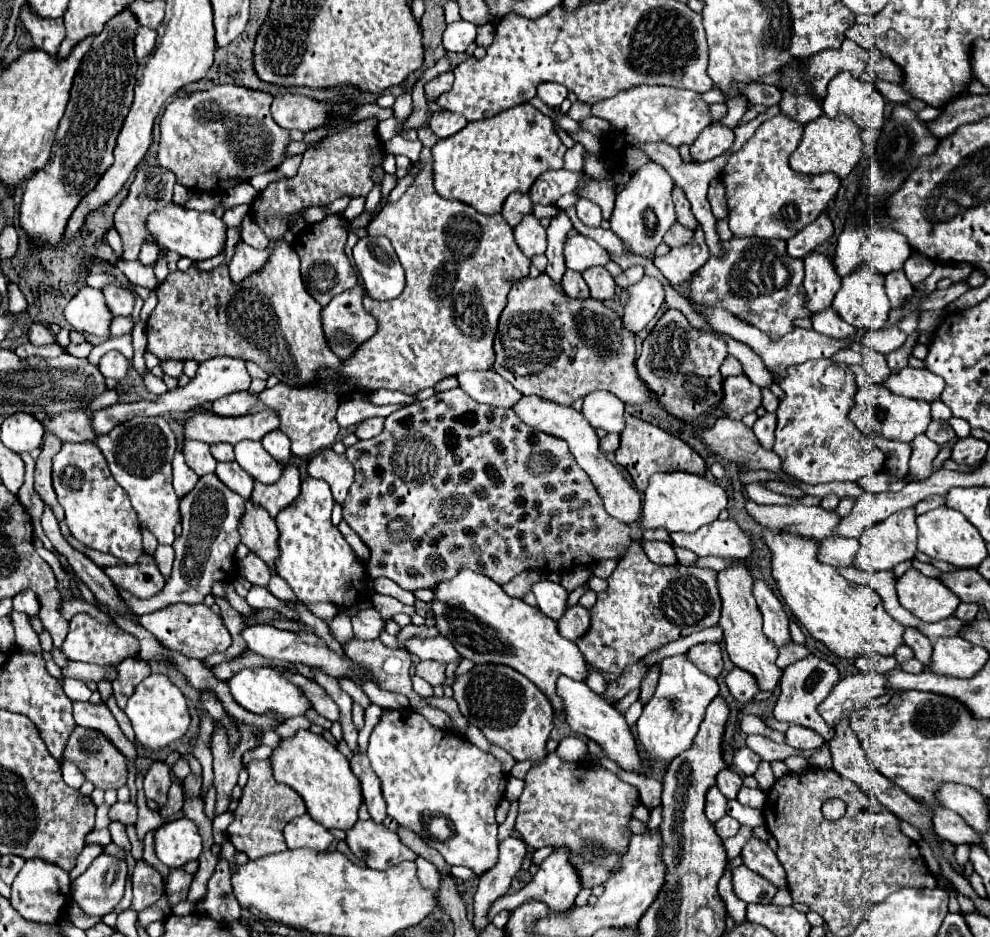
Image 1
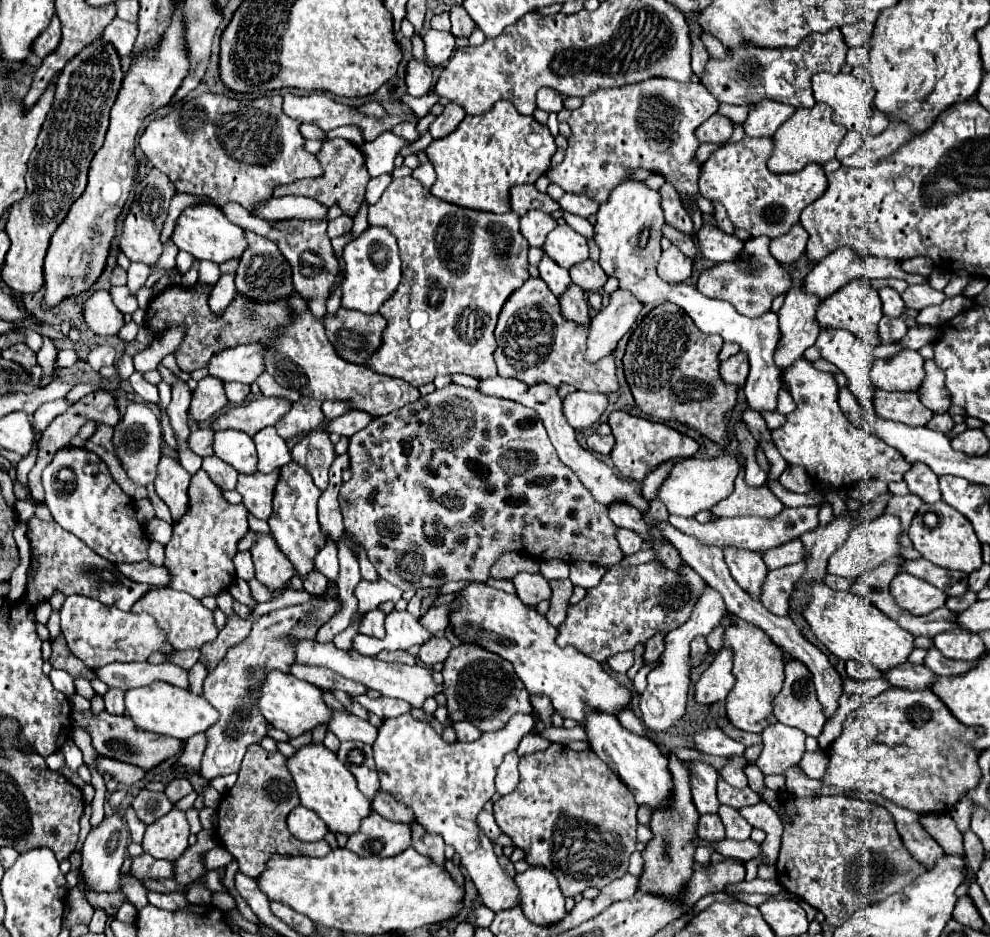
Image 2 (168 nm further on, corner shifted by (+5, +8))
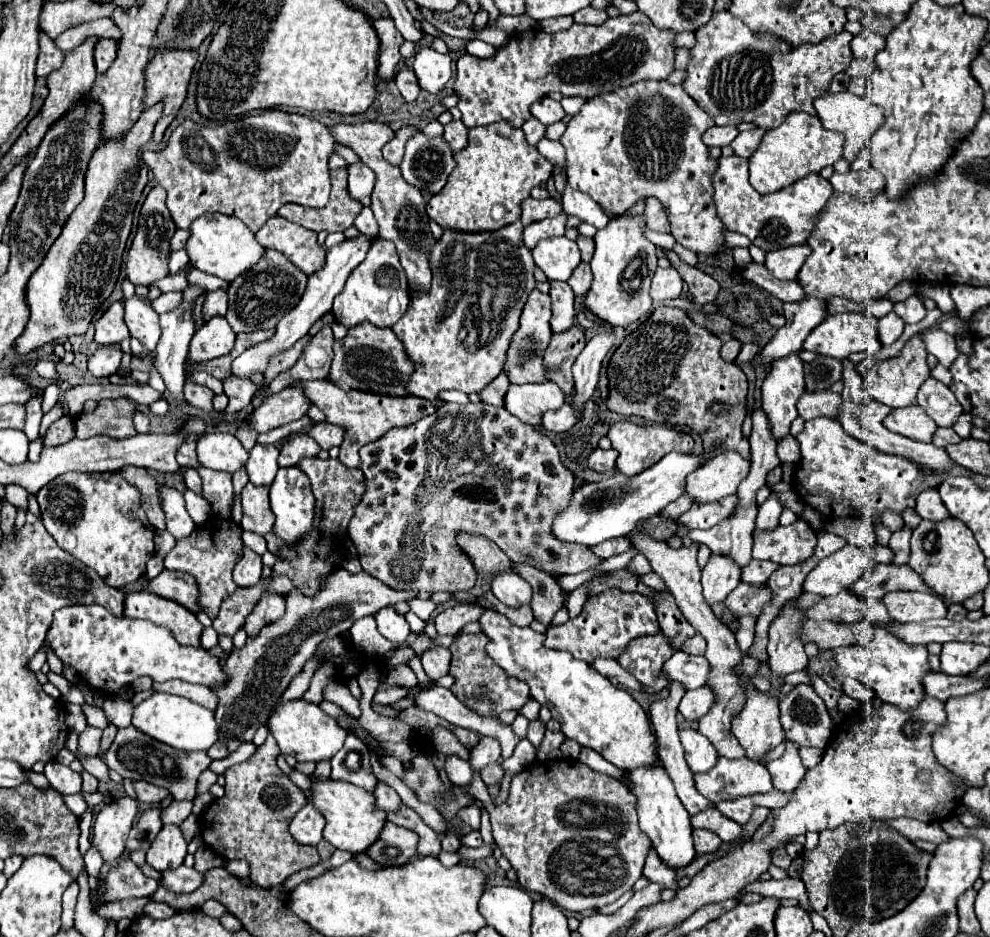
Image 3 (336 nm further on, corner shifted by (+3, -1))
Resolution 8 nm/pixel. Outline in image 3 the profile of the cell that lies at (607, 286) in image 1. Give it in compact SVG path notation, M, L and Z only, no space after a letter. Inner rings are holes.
M582 262L582 264L572 272L572 276L568 278L568 284L570 284L570 288L574 290L576 296L584 298L584 294L588 294L588 286L592 286L592 270L590 270L590 266Z

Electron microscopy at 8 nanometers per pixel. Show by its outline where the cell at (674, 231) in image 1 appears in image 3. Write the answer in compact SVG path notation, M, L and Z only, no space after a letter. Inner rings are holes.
M662 248L662 252L668 256L672 266L680 272L684 282L688 284L688 298L692 302L696 302L696 304L714 302L714 298L716 298L716 294L720 290L720 284L712 276L708 276L706 272L702 272L702 270L698 270L694 266L688 266L684 260L680 260L680 256L674 250Z

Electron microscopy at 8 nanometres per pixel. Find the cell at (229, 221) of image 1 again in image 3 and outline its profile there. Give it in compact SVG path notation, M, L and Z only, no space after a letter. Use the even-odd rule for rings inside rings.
M226 288L208 292L204 308L202 308L204 320L208 320L212 316L224 316L226 314L226 306L228 306L228 290Z

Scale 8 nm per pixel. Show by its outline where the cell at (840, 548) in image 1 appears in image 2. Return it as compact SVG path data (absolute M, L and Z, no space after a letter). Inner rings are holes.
M790 541L790 545L782 545L762 553L768 569L778 569L784 565L792 565L804 559L804 545L802 541Z

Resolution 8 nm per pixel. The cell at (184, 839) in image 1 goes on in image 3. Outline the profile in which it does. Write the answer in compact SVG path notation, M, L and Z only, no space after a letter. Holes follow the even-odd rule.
M166 824L166 826L162 826L156 840L148 848L146 862L158 872L176 868L176 866L180 866L184 862L186 846L188 846L188 842L184 840L180 826Z

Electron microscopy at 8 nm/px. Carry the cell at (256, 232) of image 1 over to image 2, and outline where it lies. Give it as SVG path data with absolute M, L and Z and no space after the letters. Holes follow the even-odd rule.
M246 231L246 239L250 241L250 249L246 249L246 253L242 255L238 271L236 271L236 279L234 279L236 293L244 295L246 301L256 303L256 305L288 299L294 293L292 269L288 261L284 259L284 255L280 253L280 249L270 239L250 233L250 231Z

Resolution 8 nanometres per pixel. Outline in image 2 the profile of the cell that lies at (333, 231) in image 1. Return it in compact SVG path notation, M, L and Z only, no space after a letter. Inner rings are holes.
M226 205L222 209L230 221L240 225L246 231L254 231L256 235L262 235L270 241L274 241L282 255L288 259L292 273L294 273L294 289L310 301L310 311L316 319L322 319L326 315L326 299L330 285L336 279L338 273L338 259L330 245L330 237L326 235L326 221L322 219L284 219L284 221L264 221L258 217L248 215L240 205Z

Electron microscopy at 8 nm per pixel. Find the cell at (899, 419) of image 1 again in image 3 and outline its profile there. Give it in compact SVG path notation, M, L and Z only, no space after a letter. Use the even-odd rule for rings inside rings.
M906 406L906 408L892 410L892 414L884 418L884 426L896 434L920 442L930 442L938 428L934 420L920 406Z

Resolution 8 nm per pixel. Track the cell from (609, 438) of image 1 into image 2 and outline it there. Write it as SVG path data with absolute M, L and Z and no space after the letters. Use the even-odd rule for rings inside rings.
M590 435L588 437L588 449L590 451L594 451L594 453L600 453L600 455L610 455L610 451L612 451L612 447L614 447L614 437L612 435L606 435L606 437L602 437L602 435Z

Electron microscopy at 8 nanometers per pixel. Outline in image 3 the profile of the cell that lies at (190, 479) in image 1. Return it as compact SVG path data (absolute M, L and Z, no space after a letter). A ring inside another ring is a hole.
M158 484L158 494L162 500L162 510L166 514L168 532L172 532L172 536L176 540L188 536L196 528L196 524L192 522L188 510L186 510L184 494L172 486L166 486L166 484Z

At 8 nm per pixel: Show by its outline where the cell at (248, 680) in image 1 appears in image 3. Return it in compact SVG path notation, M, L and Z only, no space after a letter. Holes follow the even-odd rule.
M304 698L280 702L268 720L268 728L284 756L302 754L302 760L298 762L320 762L332 758L342 748L344 738L348 736L348 732L332 716L328 716L318 704L306 702Z

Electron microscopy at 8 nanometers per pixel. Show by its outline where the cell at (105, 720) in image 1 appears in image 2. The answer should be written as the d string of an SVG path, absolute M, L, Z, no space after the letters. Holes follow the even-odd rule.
M86 711L86 713L74 713L72 721L74 721L76 727L86 727L90 731L94 747L98 749L98 753L102 753L102 757L124 761L124 763L136 765L144 771L150 771L150 769L158 767L162 761L166 761L170 757L176 757L182 751L182 741L178 741L174 737L154 735L150 731L138 729L128 715L118 717L118 715L108 715L106 711L102 711L100 715L92 715L90 711Z

